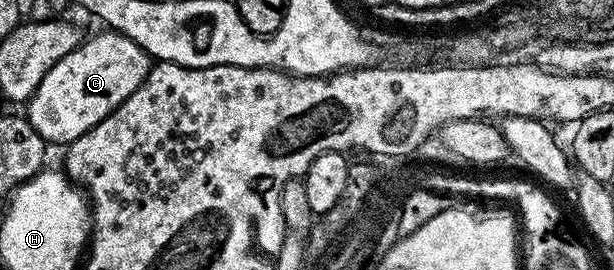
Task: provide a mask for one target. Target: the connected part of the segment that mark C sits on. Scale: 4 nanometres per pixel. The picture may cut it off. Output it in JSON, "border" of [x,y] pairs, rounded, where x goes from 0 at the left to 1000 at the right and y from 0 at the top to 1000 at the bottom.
{"border":[[[164,111],[160,133],[137,152],[132,174],[116,185],[109,215],[90,230],[83,259],[60,304],[57,348],[44,374],[44,441],[50,467],[81,537],[111,541],[122,511],[142,496],[174,422],[181,422],[239,289],[246,215],[197,119]]]}

